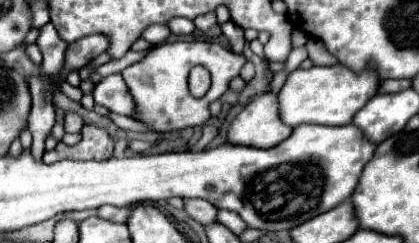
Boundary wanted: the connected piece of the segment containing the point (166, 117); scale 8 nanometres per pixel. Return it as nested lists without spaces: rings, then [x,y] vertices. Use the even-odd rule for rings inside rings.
[[[176,41],[162,43],[154,47],[142,61],[126,67],[120,75],[124,77],[138,109],[138,121],[148,123],[156,133],[178,131],[184,127],[198,127],[210,119],[208,105],[216,101],[226,89],[228,83],[240,73],[246,59],[242,55],[224,49],[220,43],[208,41]],[[194,65],[204,65],[212,75],[212,85],[202,99],[196,99],[188,91],[188,73]]]

